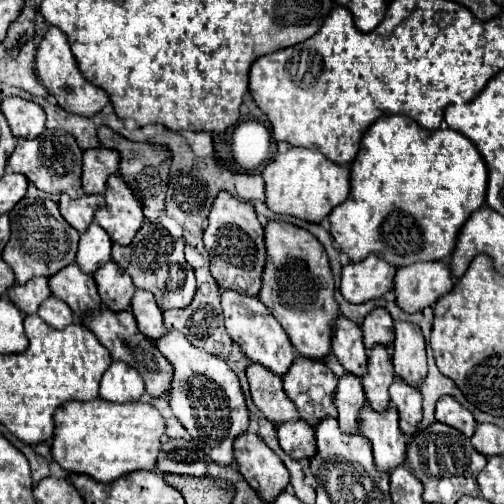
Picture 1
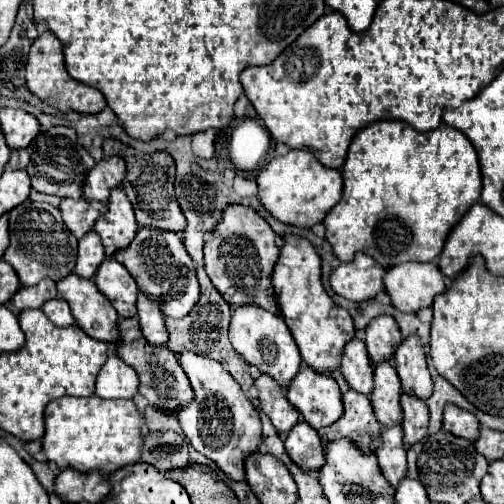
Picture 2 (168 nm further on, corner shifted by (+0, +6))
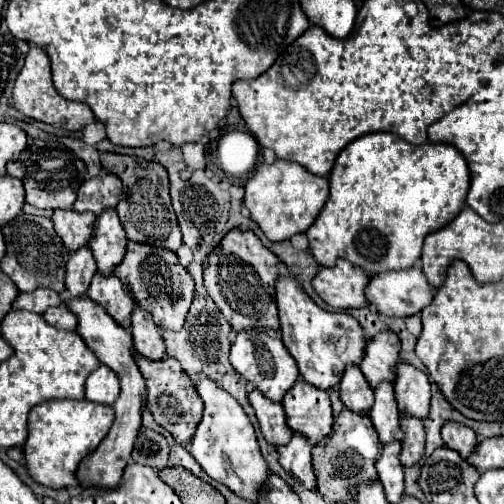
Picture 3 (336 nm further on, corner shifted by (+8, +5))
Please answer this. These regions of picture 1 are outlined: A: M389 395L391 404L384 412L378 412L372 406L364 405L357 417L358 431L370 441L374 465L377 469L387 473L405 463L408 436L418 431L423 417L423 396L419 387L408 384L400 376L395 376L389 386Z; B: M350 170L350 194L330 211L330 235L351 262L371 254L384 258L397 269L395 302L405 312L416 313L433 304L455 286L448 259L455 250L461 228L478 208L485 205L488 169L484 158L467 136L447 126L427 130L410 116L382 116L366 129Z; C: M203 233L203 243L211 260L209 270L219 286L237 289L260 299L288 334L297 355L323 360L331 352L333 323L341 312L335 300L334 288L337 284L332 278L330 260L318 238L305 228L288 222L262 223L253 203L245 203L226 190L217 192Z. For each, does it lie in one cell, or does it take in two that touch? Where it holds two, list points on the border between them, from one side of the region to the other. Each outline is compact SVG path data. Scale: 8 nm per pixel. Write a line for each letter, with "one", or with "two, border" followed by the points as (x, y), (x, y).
A: two, border (392, 402), (398, 413), (399, 428), (407, 436)
B: two, border (447, 261), (441, 259), (422, 260), (400, 266), (397, 269)
C: two, border (264, 224), (262, 226), (264, 263), (260, 273), (260, 287), (256, 294), (257, 296)

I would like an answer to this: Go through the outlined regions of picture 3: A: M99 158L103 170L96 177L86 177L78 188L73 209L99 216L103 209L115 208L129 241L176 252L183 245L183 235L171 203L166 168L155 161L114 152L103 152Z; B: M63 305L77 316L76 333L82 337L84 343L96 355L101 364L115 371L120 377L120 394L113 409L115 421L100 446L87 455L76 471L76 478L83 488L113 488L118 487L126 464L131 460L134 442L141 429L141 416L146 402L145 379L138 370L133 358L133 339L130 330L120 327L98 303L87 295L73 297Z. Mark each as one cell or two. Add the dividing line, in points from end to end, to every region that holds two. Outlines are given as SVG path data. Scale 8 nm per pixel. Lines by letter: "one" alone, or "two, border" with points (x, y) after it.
A: two, border (103, 170), (109, 170), (120, 179), (120, 197), (115, 207)
B: one

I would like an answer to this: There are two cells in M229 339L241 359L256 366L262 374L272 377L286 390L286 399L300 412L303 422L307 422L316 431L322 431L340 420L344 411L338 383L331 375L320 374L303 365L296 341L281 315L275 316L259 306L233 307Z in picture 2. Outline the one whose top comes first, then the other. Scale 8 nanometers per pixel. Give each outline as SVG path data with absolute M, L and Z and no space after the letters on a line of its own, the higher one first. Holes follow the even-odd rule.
M259 306L233 307L229 324L229 339L234 351L247 364L256 366L262 374L272 377L285 390L297 378L303 366L302 356L292 333L281 315L275 316Z
M309 366L300 368L297 378L292 379L291 386L286 390L286 399L301 414L303 422L307 422L316 431L332 426L344 414L342 395L338 383L331 375L312 371Z

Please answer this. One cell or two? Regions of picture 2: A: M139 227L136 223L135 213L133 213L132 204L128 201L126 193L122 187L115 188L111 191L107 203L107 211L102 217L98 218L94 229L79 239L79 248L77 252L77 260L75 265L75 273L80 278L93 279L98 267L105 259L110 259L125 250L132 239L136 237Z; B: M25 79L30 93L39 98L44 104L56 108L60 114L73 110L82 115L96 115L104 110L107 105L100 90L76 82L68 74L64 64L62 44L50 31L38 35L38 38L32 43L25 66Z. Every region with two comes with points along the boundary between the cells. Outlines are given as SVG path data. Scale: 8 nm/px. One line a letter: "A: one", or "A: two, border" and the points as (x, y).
A: two, border (93, 231), (99, 236), (103, 245), (104, 255), (107, 258)
B: one

